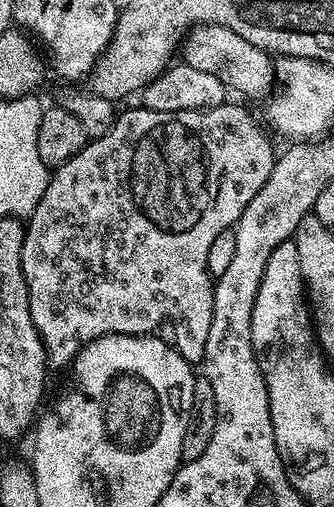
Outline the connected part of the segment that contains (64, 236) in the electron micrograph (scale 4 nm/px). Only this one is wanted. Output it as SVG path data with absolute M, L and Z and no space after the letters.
M226 101L219 107L209 107L206 111L176 111L159 113L140 105L134 105L130 111L123 110L116 116L113 126L105 136L90 138L71 161L56 168L49 176L49 184L33 212L25 223L23 241L23 277L27 281L27 297L31 309L31 321L45 346L47 363L50 368L68 368L85 344L104 335L151 335L160 332L164 323L173 326L172 342L190 365L204 360L207 349L207 333L211 333L211 313L213 312L214 276L207 269L207 253L219 233L236 228L243 209L251 205L251 199L267 185L275 158L273 143L265 136L265 131L253 120L249 111L236 107L232 101Z

